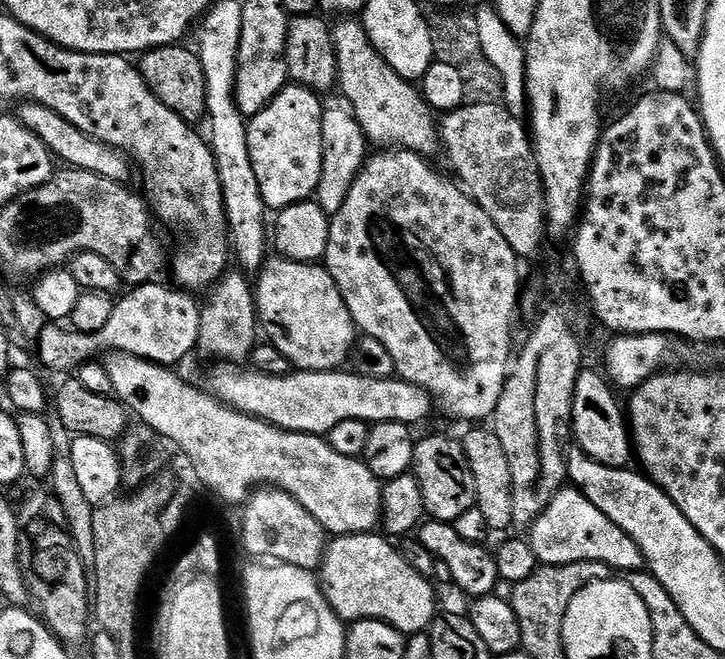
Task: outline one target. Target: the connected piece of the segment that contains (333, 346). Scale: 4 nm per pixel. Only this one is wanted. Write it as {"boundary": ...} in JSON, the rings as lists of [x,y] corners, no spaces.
{"boundary":[[[281,256],[269,257],[260,270],[254,286],[257,317],[273,346],[292,364],[306,372],[331,372],[341,369],[356,346],[357,325],[328,269],[319,263],[296,263]]]}

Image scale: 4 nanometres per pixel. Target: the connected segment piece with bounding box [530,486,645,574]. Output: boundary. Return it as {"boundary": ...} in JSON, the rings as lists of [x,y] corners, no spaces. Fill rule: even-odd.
{"boundary":[[[572,486],[561,487],[549,506],[530,529],[530,543],[541,565],[595,562],[621,568],[624,574],[645,567],[642,550],[622,529]]]}

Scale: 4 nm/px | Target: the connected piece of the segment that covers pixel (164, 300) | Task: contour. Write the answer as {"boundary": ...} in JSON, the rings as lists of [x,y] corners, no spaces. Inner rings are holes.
{"boundary":[[[149,282],[143,286],[133,287],[125,291],[123,295],[115,301],[110,322],[106,322],[102,339],[108,350],[112,352],[125,352],[127,356],[137,356],[143,360],[148,360],[151,364],[161,366],[176,366],[179,360],[187,358],[191,352],[197,351],[199,342],[199,326],[201,305],[196,305],[197,297],[186,290],[175,290],[171,292],[164,284]]]}

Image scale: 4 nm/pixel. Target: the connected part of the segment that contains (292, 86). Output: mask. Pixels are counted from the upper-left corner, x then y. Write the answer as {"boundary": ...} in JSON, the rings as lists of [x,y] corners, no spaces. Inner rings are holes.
{"boundary":[[[292,82],[285,86],[256,116],[247,121],[249,156],[269,209],[300,204],[315,193],[322,178],[321,97],[311,88]]]}

